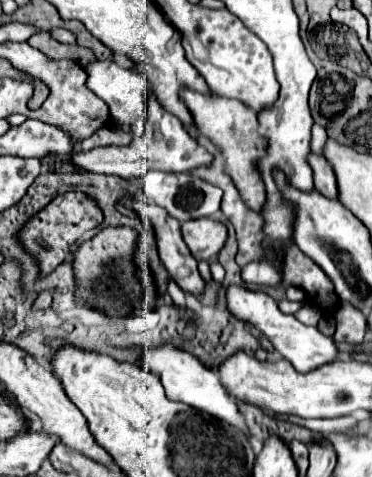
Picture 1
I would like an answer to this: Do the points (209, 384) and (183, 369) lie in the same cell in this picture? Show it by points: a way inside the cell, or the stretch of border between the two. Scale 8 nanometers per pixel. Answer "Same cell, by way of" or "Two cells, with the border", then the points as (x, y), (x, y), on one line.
Same cell, by way of (196, 375)

